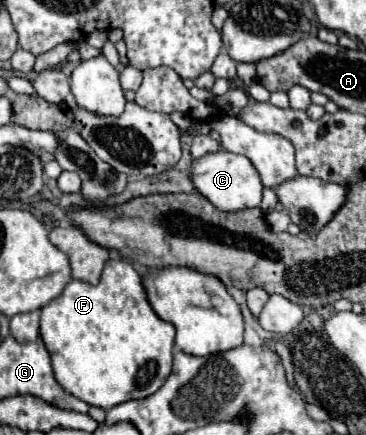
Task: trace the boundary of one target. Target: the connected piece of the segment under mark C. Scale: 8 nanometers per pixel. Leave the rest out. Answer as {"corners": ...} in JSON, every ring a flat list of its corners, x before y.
{"corners":[[217,151,201,159,193,159,191,171,193,171,193,183,197,191,221,211,239,211,239,209,261,205,263,183,253,163,243,155,235,155,229,151]]}

